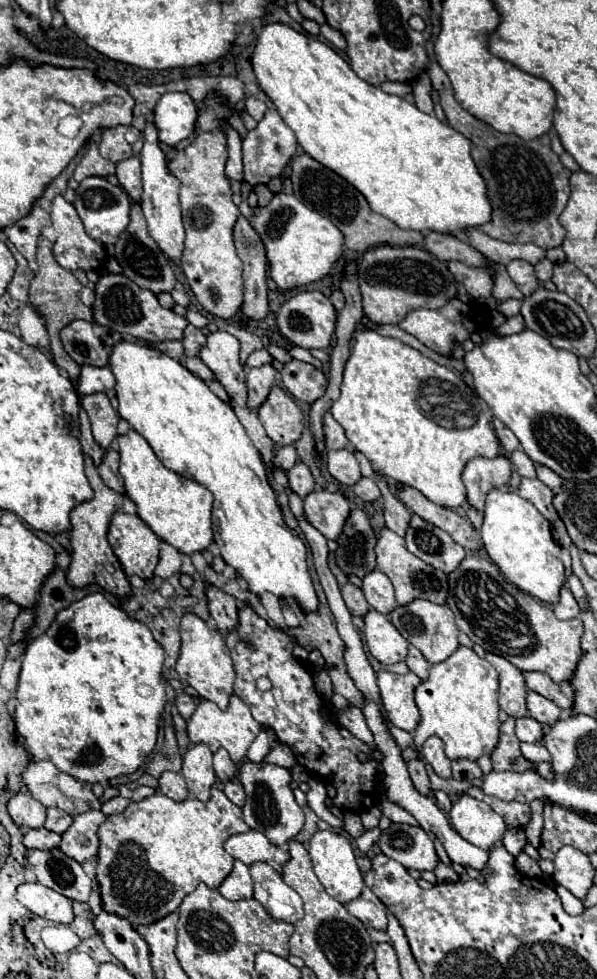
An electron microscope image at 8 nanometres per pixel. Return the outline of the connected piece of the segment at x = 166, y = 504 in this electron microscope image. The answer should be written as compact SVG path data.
M130 429L118 437L120 475L124 479L124 495L136 503L136 515L166 543L184 555L208 549L212 543L212 493L200 483L166 469L154 455L148 441Z

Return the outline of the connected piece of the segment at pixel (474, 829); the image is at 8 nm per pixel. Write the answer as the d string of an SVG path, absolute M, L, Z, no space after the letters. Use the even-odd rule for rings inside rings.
M460 795L448 815L450 825L472 845L490 849L504 835L506 823L490 805L470 795Z

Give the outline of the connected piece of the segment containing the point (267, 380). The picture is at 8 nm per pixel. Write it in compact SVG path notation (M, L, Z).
M266 363L262 367L256 367L256 369L250 369L246 373L248 407L250 409L258 409L266 401L274 381L276 381L276 369L270 363Z

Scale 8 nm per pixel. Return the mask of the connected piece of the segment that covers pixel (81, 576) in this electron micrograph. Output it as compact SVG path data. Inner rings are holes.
M84 455L84 471L86 471L86 477L90 481L90 487L94 489L94 497L90 501L84 501L84 503L76 505L70 513L72 563L70 563L68 573L66 573L68 583L72 587L84 587L88 583L98 583L104 591L114 593L116 597L128 597L130 595L130 583L128 583L128 579L122 571L120 561L116 559L116 555L114 555L114 551L112 551L112 547L108 545L108 539L106 539L110 519L116 511L120 511L124 495L104 485L104 481L96 473L96 467L94 467L94 463L88 455Z

